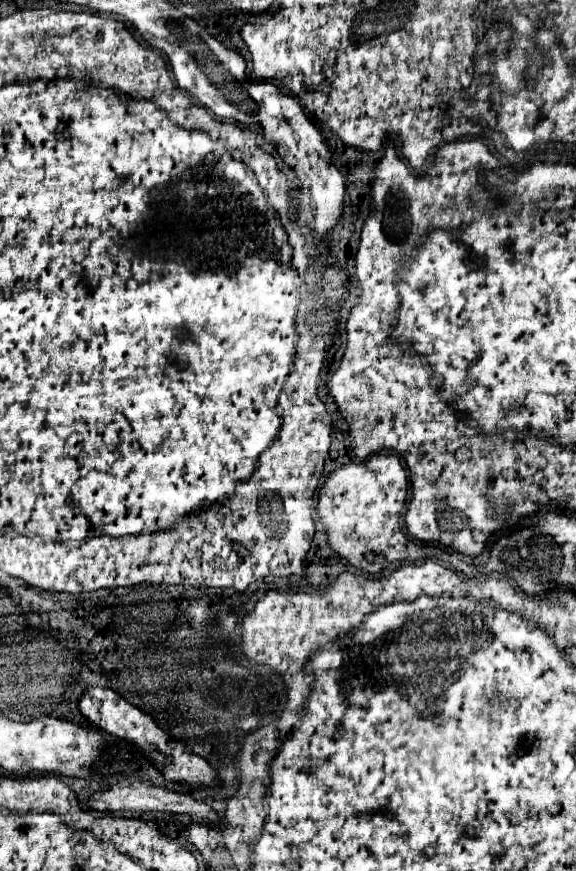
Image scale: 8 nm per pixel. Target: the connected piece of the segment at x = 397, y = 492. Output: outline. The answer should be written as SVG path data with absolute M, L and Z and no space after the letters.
M374 454L366 460L350 462L350 464L336 468L334 472L328 474L324 488L320 490L320 502L318 502L320 520L328 532L328 544L342 558L346 558L350 564L354 564L358 570L364 570L370 574L378 574L386 566L400 564L404 560L408 560L408 562L422 560L422 558L426 558L426 552L430 556L432 550L428 550L426 544L422 544L418 540L408 540L408 536L402 532L402 524L400 524L402 512L400 510L406 504L406 496L408 496L408 478L406 478L406 470L402 468L402 462L396 454Z

